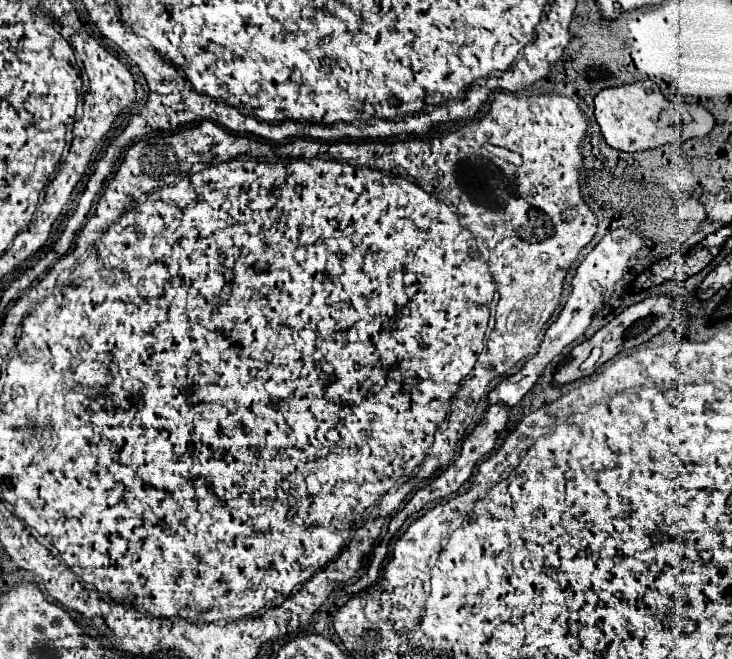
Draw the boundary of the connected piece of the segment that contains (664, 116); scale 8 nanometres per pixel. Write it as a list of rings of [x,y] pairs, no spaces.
[[[647,83],[603,89],[595,97],[595,119],[605,141],[613,149],[627,153],[647,151],[667,143],[683,143],[687,139],[699,139],[715,127],[713,115],[701,105],[675,105],[661,95],[659,87],[649,87]]]

